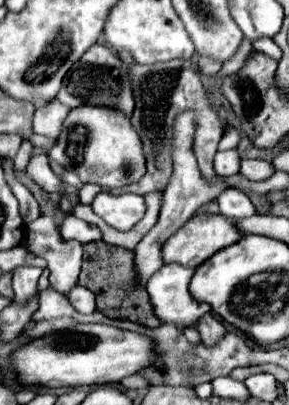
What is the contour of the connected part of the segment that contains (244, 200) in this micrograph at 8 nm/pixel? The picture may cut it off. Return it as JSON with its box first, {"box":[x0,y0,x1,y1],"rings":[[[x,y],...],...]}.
{"box":[217,188,257,218],"rings":[[[227,188],[221,192],[221,196],[217,198],[219,202],[219,210],[223,216],[229,216],[229,218],[247,218],[247,216],[253,216],[257,210],[253,206],[253,202],[239,190],[235,188]]]}

